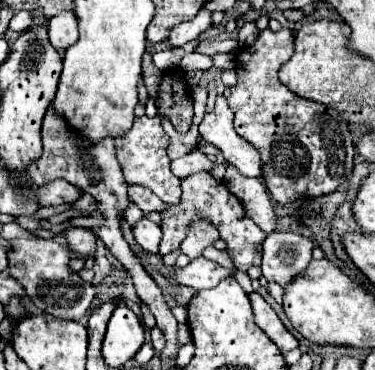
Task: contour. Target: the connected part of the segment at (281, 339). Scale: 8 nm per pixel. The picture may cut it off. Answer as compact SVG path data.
M251 294L251 306L253 306L253 314L255 314L255 324L277 344L277 348L281 352L289 352L293 348L299 346L299 342L293 338L293 334L283 326L283 322L279 320L279 316L275 314L275 310L259 296L259 294Z

